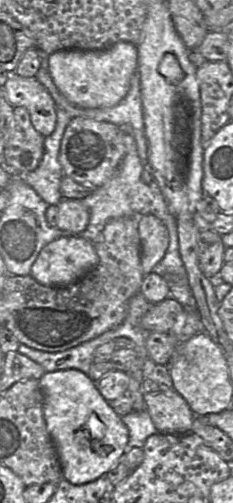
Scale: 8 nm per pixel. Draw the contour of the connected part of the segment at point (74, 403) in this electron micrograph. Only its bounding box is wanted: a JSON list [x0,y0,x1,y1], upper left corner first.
[39,369,129,485]

